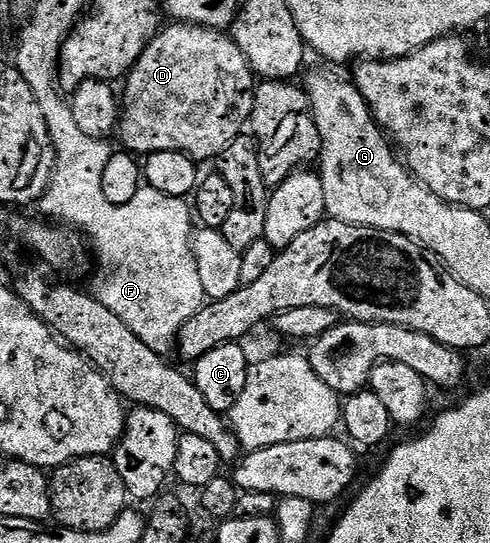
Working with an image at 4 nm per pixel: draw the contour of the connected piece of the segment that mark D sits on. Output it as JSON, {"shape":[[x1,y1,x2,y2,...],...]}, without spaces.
{"shape":[[172,23,161,28,142,51,138,63,128,72,122,89,122,112,118,138,125,150,133,155,147,155,158,151,185,153,197,163,219,159,238,139,251,122,257,78,246,55,236,46,227,32,207,29,205,25]]}

